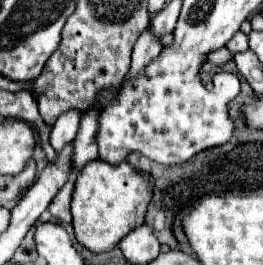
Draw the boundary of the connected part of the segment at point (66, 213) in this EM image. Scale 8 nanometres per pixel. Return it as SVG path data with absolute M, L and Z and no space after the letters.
M68 179L66 185L58 191L58 195L52 199L48 211L58 219L58 221L64 221L64 223L70 223L72 221L72 215L70 215L70 201L72 201L72 191L74 191L74 183L76 179Z

